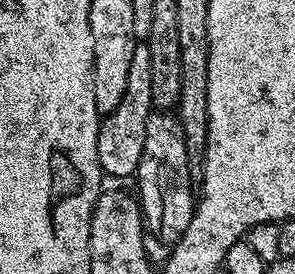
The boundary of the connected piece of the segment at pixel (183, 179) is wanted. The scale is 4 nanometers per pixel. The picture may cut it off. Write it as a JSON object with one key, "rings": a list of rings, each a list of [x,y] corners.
{"rings":[[[170,111],[151,112],[148,131],[144,135],[144,155],[138,164],[137,200],[142,206],[144,229],[163,243],[181,242],[194,214],[196,189],[190,186],[192,174],[188,163],[188,147],[184,143],[184,127]]]}

